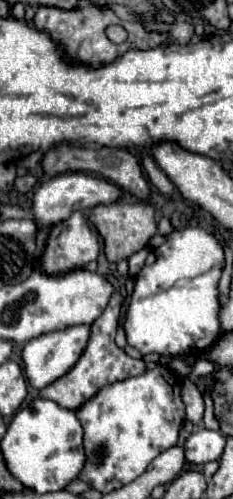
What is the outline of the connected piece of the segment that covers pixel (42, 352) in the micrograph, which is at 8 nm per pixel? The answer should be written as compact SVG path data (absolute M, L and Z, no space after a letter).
M73 325L73 327L61 329L61 331L45 333L45 335L31 339L23 347L23 363L25 363L25 373L27 373L29 383L35 389L43 389L43 387L47 387L47 383L53 383L55 379L63 377L77 363L79 355L87 347L87 341L89 341L89 327L87 325Z

